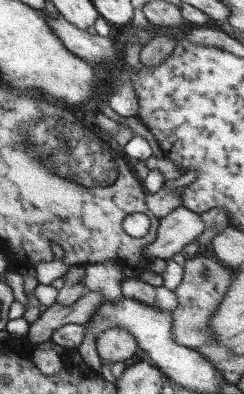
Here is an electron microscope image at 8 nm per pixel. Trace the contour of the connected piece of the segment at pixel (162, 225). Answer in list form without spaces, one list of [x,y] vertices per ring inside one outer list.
[[[183,206],[170,212],[165,218],[159,219],[159,229],[157,229],[157,239],[151,244],[144,246],[140,262],[127,262],[121,265],[121,272],[125,279],[139,279],[139,274],[145,271],[145,262],[153,258],[172,259],[175,254],[179,254],[187,244],[194,242],[206,230],[203,226],[202,215],[189,210]]]

